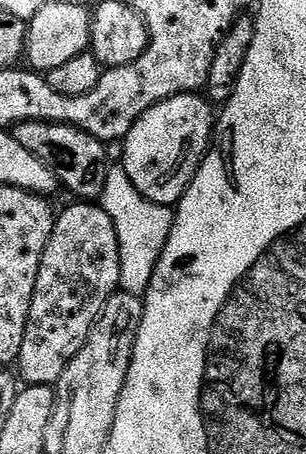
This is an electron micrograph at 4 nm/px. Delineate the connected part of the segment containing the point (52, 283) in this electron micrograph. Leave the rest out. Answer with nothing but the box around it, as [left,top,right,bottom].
[16,201,120,387]

